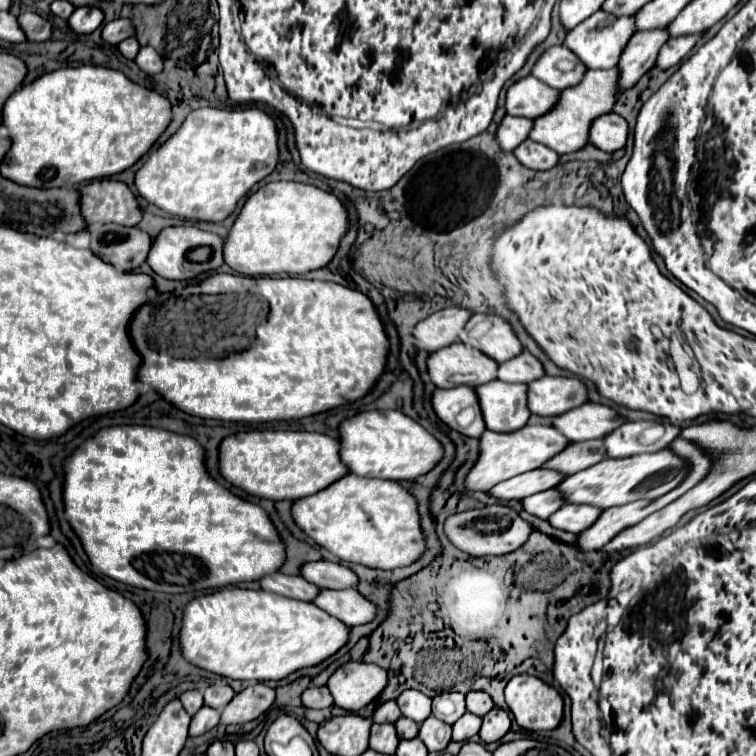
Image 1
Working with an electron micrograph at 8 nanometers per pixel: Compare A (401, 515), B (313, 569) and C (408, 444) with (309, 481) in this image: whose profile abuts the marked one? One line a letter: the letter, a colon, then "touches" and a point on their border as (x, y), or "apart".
A: touches (320, 490)
B: apart
C: touches (340, 457)

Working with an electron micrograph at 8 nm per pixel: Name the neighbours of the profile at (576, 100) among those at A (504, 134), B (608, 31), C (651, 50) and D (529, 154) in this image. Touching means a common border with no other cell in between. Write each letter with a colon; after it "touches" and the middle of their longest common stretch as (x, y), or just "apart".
A: touches (530, 128)
B: touches (600, 69)
C: touches (617, 81)
D: touches (545, 145)

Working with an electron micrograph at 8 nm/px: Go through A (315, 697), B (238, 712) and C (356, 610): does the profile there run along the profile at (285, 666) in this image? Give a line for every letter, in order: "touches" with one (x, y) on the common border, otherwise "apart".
A: apart
B: touches (260, 681)
C: touches (329, 613)

